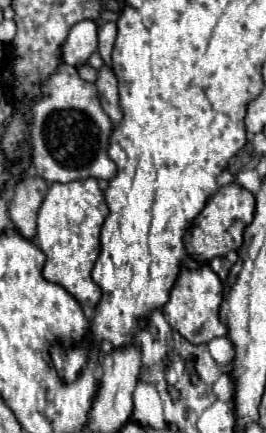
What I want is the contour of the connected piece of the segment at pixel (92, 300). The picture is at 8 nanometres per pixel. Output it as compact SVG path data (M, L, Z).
M97 178L75 180L67 184L51 184L37 220L37 244L47 256L43 276L63 286L81 306L95 308L101 300L101 288L93 282L91 270L99 256L99 234L109 214L103 190Z

